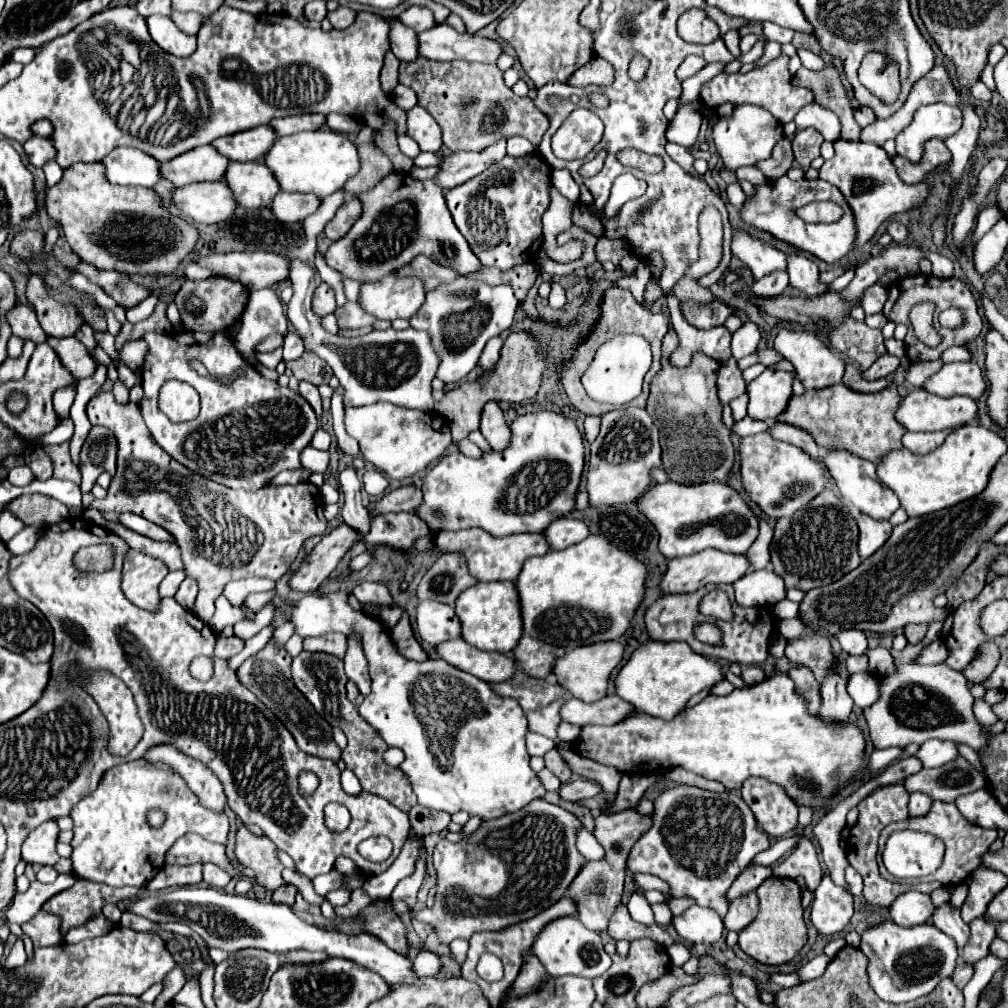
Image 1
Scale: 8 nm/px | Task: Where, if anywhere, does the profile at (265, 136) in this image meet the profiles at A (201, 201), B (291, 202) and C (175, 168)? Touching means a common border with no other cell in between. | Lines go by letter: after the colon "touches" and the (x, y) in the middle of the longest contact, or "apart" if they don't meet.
A: apart
B: apart
C: touches (220, 151)

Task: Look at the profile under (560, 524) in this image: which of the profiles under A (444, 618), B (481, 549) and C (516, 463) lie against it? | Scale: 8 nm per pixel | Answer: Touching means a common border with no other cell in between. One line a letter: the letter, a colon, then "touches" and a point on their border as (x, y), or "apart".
A: apart
B: touches (547, 540)
C: touches (555, 519)

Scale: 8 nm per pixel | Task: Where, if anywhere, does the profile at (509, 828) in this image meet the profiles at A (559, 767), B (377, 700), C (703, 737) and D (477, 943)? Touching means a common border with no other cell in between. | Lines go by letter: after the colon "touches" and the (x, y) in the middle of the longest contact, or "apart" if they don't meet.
A: apart
B: touches (513, 811)
C: apart
D: touches (518, 921)

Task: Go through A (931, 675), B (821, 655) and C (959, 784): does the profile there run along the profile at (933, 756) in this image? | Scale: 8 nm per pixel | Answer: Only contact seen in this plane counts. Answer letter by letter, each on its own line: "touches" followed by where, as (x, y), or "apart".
A: touches (940, 739)
B: apart
C: touches (943, 764)

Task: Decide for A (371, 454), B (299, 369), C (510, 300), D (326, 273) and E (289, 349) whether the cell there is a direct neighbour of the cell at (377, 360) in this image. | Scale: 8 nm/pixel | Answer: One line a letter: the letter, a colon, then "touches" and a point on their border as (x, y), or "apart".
A: touches (391, 403)
B: touches (321, 358)
C: touches (432, 344)
D: touches (318, 275)
E: touches (300, 337)

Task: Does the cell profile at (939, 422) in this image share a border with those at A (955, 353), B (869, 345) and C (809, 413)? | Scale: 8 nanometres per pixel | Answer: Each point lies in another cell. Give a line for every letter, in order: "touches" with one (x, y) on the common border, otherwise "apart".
A: apart
B: apart
C: touches (897, 418)

